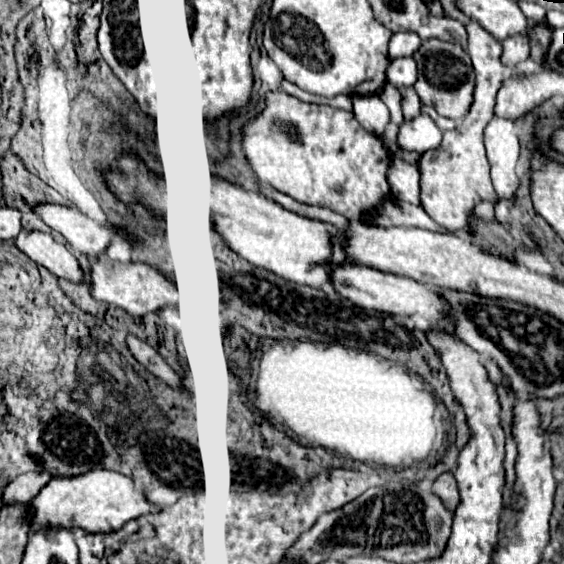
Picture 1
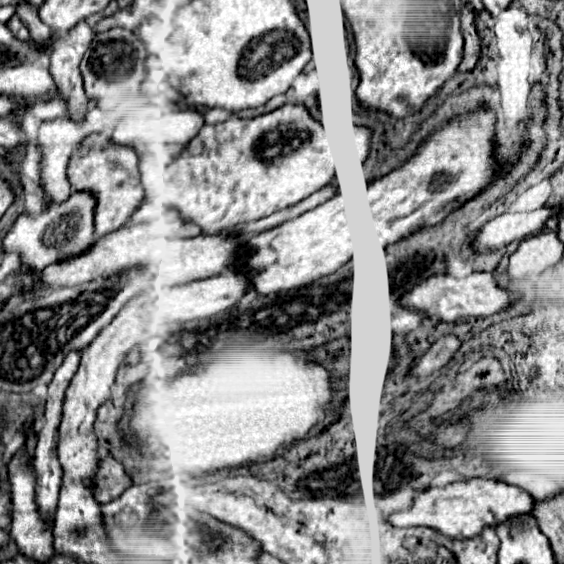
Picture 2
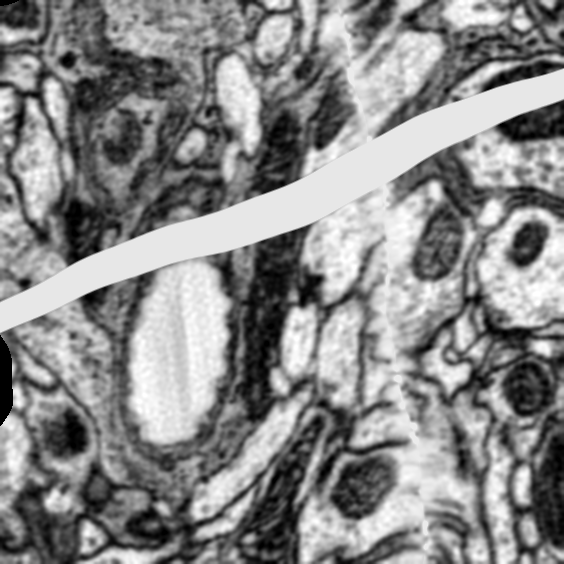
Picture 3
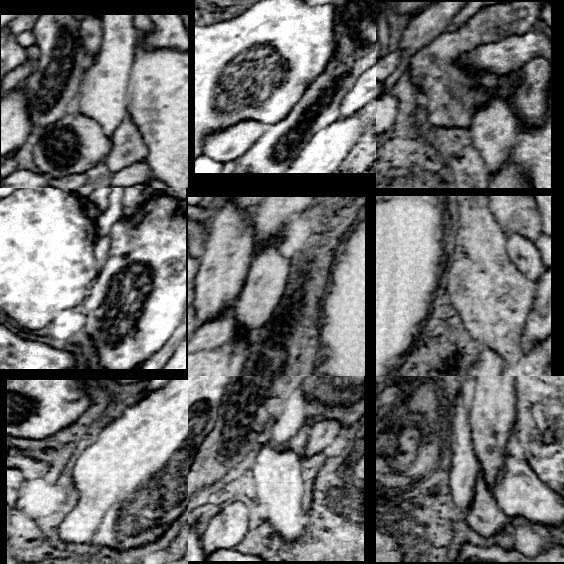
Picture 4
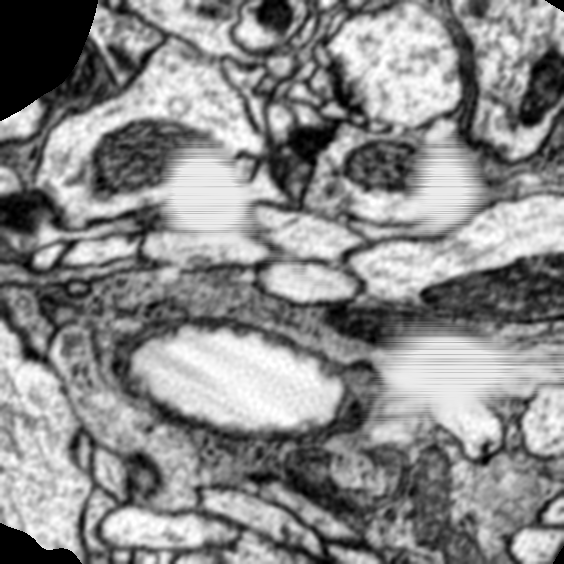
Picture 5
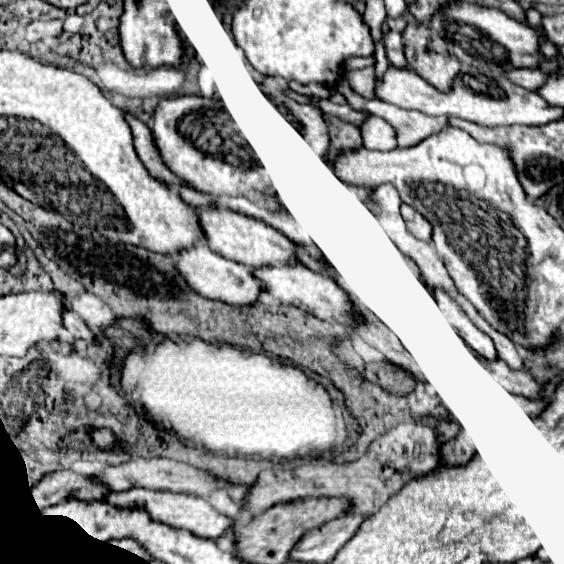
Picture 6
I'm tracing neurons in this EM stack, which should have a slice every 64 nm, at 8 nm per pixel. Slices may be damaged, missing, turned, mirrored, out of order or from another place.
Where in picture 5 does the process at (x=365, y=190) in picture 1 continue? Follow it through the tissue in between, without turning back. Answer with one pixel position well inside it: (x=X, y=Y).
(x=359, y=174)

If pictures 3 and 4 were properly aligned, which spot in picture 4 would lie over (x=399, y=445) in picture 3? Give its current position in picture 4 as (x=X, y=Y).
(x=208, y=109)

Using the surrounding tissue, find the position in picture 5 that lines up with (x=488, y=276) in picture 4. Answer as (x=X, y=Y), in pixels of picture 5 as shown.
(x=153, y=461)

